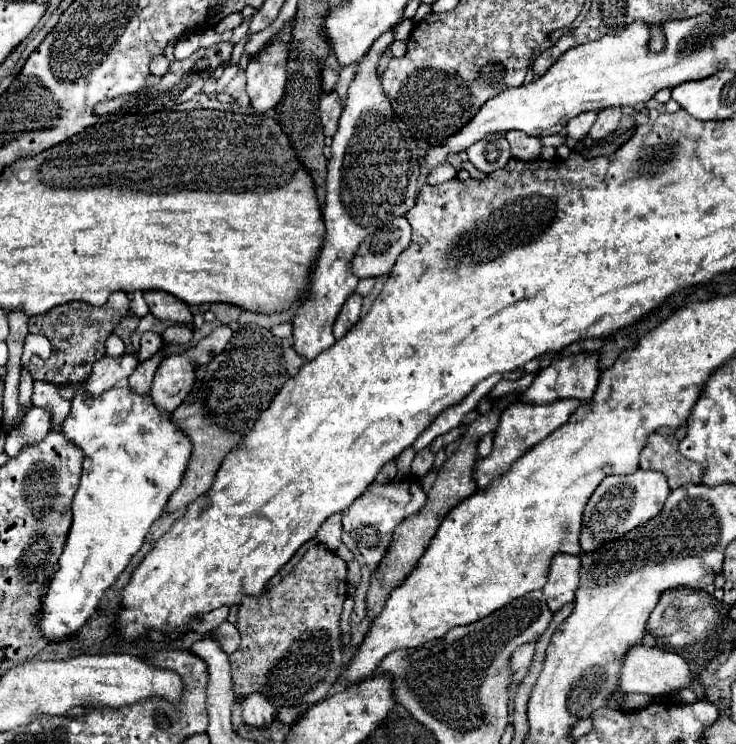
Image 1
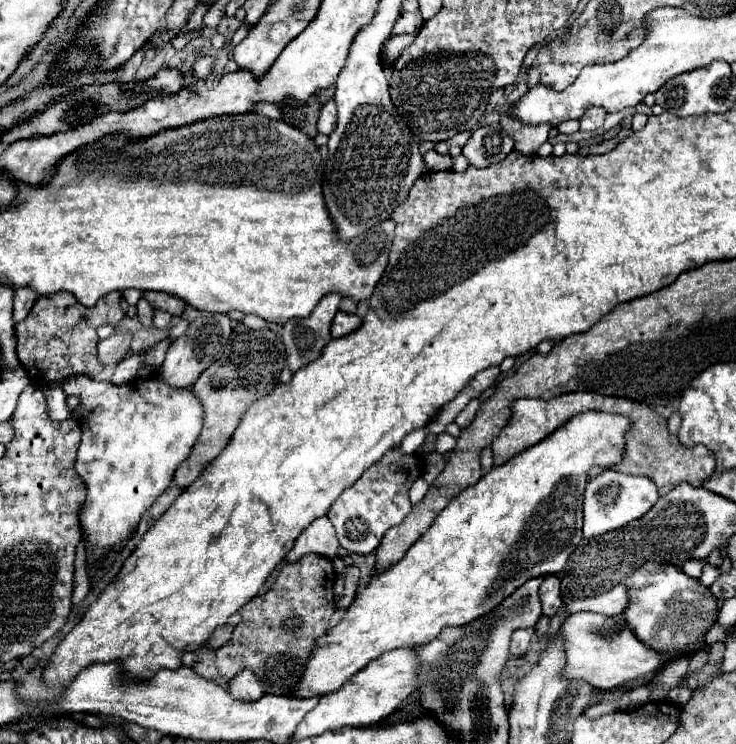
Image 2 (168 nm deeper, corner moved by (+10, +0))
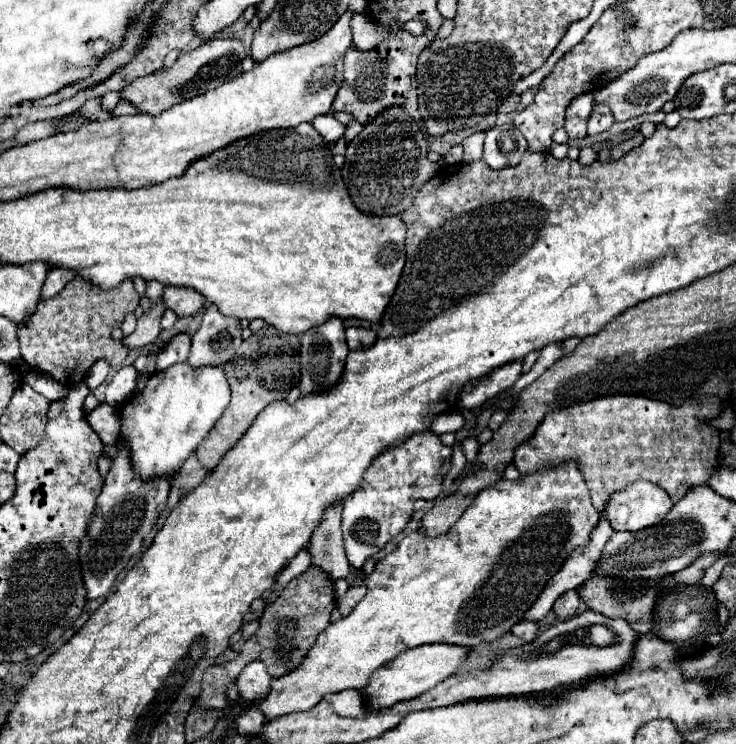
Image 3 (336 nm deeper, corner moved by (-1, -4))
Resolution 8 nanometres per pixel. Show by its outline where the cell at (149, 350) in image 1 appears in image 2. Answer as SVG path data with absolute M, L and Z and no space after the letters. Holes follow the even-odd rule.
M139 352L139 354L131 354L131 356L123 358L123 360L117 364L111 382L117 384L117 386L121 386L121 384L129 384L129 382L135 378L137 370L141 368L141 362L143 362L143 352Z

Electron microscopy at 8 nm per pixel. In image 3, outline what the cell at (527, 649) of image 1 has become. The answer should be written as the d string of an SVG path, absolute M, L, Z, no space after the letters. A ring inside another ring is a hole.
M522 620L518 622L514 628L512 628L512 634L518 636L522 642L532 642L538 638L538 624L536 622L528 622L528 620Z

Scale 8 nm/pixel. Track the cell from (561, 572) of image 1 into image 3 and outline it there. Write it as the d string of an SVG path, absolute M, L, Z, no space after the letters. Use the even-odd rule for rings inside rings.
M570 590L570 592L564 592L556 602L554 602L554 614L562 620L566 618L572 618L576 612L578 612L578 606L580 606L580 596L576 590Z

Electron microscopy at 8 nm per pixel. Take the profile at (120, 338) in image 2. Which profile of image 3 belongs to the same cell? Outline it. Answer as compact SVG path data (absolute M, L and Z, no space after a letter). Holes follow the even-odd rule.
M158 302L158 304L152 304L152 308L142 314L142 318L138 318L138 326L136 330L130 334L130 336L124 336L122 342L124 346L128 348L144 348L148 344L154 344L158 334L160 334L160 316L164 312L164 304Z

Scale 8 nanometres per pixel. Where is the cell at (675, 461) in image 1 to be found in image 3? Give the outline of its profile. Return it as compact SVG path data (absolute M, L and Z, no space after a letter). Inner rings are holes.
M604 396L562 410L554 410L548 412L538 424L538 430L514 450L514 466L520 474L528 474L546 464L560 464L570 458L578 460L590 490L592 504L600 512L604 510L604 504L612 492L624 488L624 484L630 484L634 480L654 482L660 488L664 488L674 502L678 502L690 486L708 484L714 468L720 466L718 430L702 424L704 418L718 416L718 402L720 400L696 404L688 400L688 404L670 406L660 400L648 400L640 396Z

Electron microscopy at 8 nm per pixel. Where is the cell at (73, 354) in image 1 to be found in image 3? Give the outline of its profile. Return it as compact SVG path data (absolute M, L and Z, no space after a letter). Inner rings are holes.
M80 280L68 282L60 294L40 302L30 320L18 328L22 358L30 368L40 370L66 386L86 378L90 366L98 360L106 360L114 366L116 358L116 366L122 366L128 350L120 340L112 340L110 332L122 324L128 312L134 312L138 298L132 280L124 280L124 284L112 292L96 292L96 288L80 284Z

